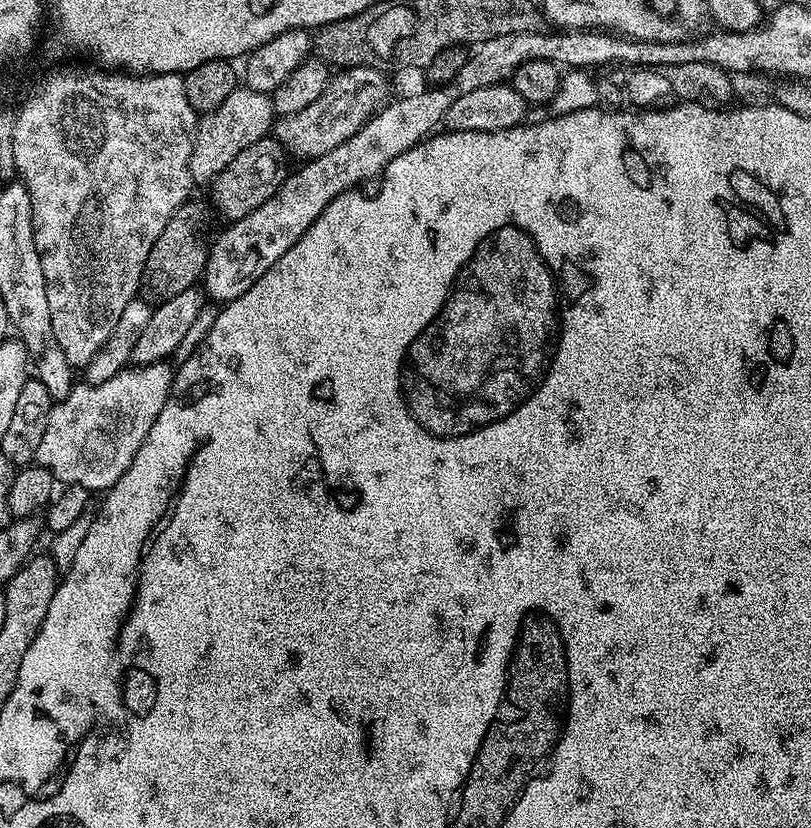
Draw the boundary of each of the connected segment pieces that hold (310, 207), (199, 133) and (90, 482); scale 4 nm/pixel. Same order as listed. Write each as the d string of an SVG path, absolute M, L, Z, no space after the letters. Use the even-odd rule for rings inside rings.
M450 80L444 86L418 92L396 102L391 101L369 119L363 128L356 131L350 139L342 142L341 146L336 146L334 150L319 155L314 160L305 161L302 165L299 165L298 170L293 169L274 195L261 206L258 206L256 210L246 214L245 218L233 220L225 225L225 229L217 236L216 240L211 241L207 265L204 267L202 277L202 288L205 295L215 303L225 304L244 294L258 277L261 277L270 266L286 254L291 246L294 246L298 238L304 236L309 226L321 216L322 210L334 198L340 196L343 192L363 185L360 183L367 179L377 179L390 161L419 144L421 140L427 139L437 129L435 127L445 121L450 107L454 106L457 98L461 96L460 88L457 88L454 81Z
M237 86L230 98L218 106L218 110L207 113L196 125L196 137L192 140L188 163L193 181L197 185L207 185L219 172L226 170L226 166L230 166L230 162L246 150L246 146L254 146L254 142L265 139L273 128L274 113L269 93Z
M168 362L149 364L136 372L120 371L108 382L92 385L87 382L73 383L70 394L62 401L53 403L50 410L50 422L46 426L46 435L38 446L35 463L39 467L50 470L54 478L64 486L81 484L92 494L103 493L112 488L122 474L134 462L134 454L142 450L146 442L146 434L150 434L150 426L154 426L154 418L162 414L162 406L166 406L168 396L172 392L174 379L173 365Z

